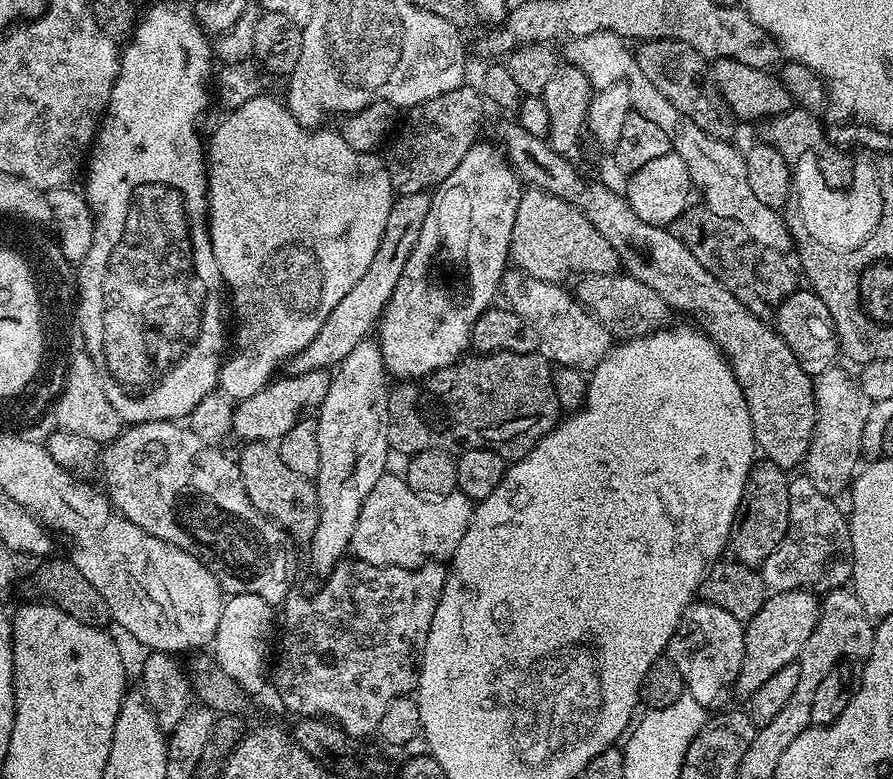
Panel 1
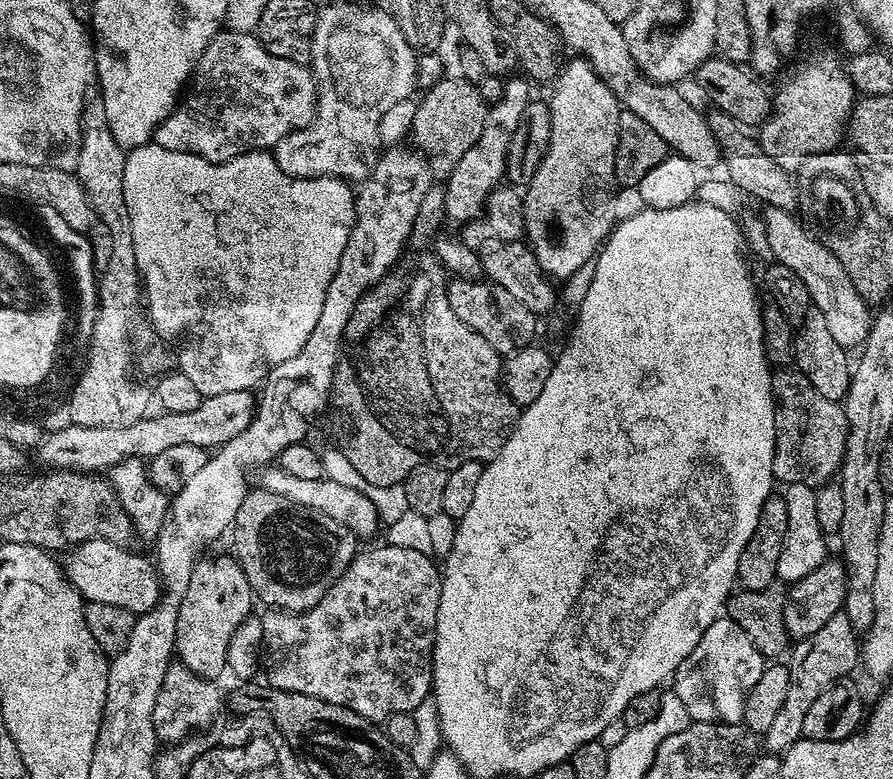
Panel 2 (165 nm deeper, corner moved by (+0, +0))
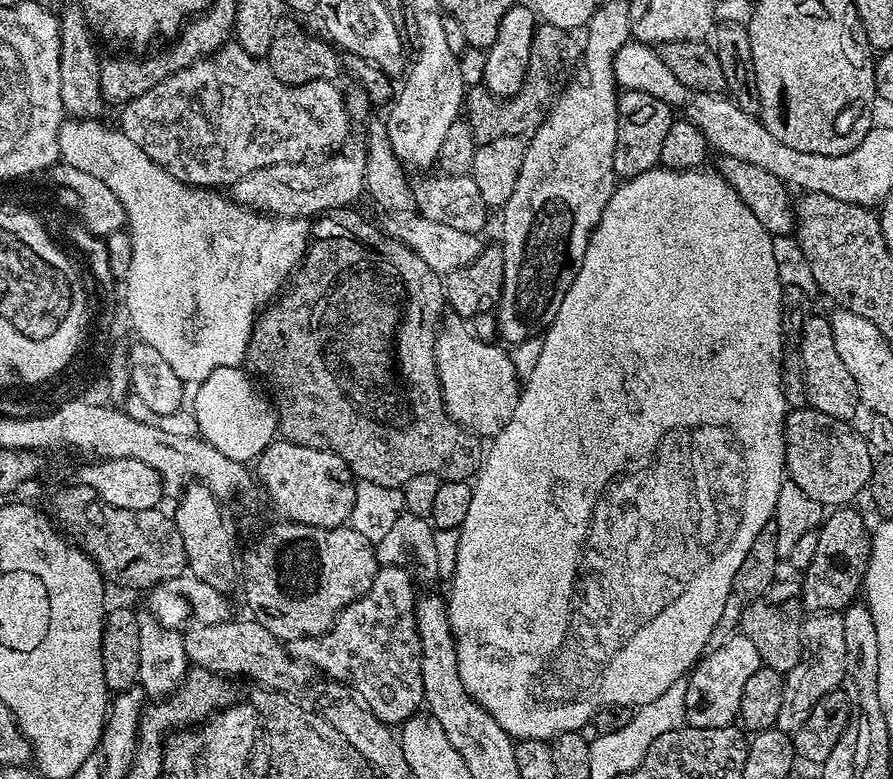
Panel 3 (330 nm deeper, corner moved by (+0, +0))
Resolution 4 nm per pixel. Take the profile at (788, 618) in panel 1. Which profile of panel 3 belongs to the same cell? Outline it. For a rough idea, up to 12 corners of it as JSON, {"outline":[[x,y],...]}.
{"outline":[[852,506],[829,511],[803,569],[809,613],[861,595],[872,532]]}

